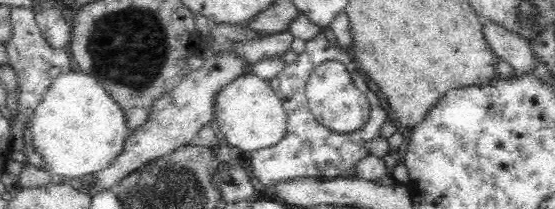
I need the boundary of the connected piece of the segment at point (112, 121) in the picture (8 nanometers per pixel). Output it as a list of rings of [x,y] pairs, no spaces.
[[[71,70],[57,76],[49,85],[41,102],[30,118],[33,145],[45,162],[45,169],[62,177],[80,178],[94,175],[108,168],[124,150],[129,136],[126,118],[113,97],[92,76],[79,70]]]

